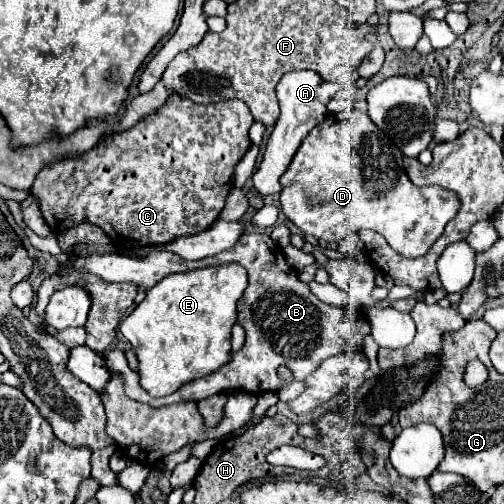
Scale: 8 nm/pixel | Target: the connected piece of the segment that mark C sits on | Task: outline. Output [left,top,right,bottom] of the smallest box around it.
[32,94,254,250]

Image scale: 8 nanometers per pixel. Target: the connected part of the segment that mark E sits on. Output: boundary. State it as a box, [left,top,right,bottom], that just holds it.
[120,262,248,396]

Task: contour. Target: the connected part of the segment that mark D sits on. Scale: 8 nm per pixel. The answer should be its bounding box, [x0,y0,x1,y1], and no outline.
[280,110,460,258]

